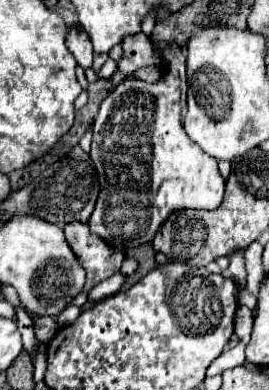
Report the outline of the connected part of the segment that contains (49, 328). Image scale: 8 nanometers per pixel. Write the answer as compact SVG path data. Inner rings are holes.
M40 316L40 318L34 320L34 330L36 330L36 338L38 340L50 342L54 338L54 334L58 332L58 324L50 316Z

